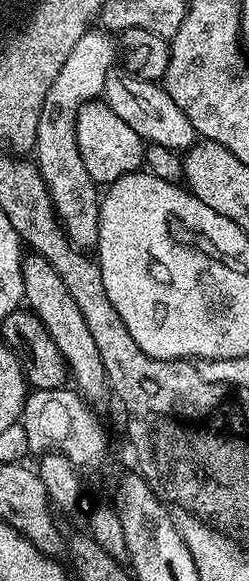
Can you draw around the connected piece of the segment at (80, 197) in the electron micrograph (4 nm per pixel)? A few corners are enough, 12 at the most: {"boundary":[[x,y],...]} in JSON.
{"boundary":[[79,36],[39,112],[33,150],[57,219],[96,247],[101,198],[75,120],[104,95],[115,42]]}

